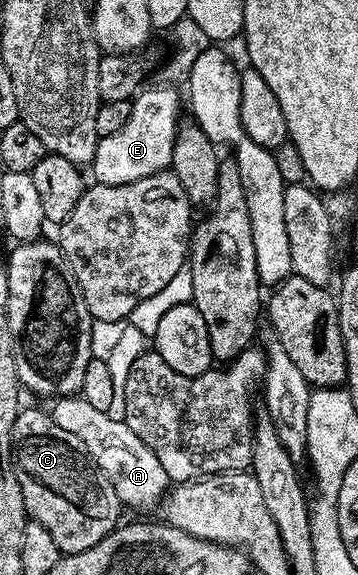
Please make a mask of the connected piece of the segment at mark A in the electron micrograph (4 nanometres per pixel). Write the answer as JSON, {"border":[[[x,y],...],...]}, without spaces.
{"border":[[[59,397],[52,403],[55,404],[49,407],[51,419],[57,421],[61,429],[69,429],[69,433],[85,441],[85,449],[92,463],[99,467],[113,485],[120,504],[147,507],[164,498],[169,487],[165,469],[161,469],[161,461],[157,461],[153,449],[149,449],[149,445],[145,445],[145,441],[141,441],[133,429],[129,429],[127,422],[113,421],[106,411],[93,409],[93,405],[89,405],[89,401],[82,397]]]}

